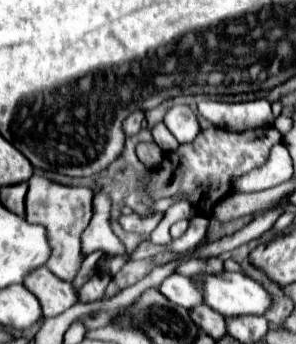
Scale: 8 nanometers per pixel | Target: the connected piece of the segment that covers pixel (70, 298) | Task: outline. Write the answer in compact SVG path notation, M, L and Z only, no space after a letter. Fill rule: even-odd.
M44 265L38 271L30 271L30 275L26 275L24 287L40 301L44 317L56 317L78 301L72 285L58 279Z

